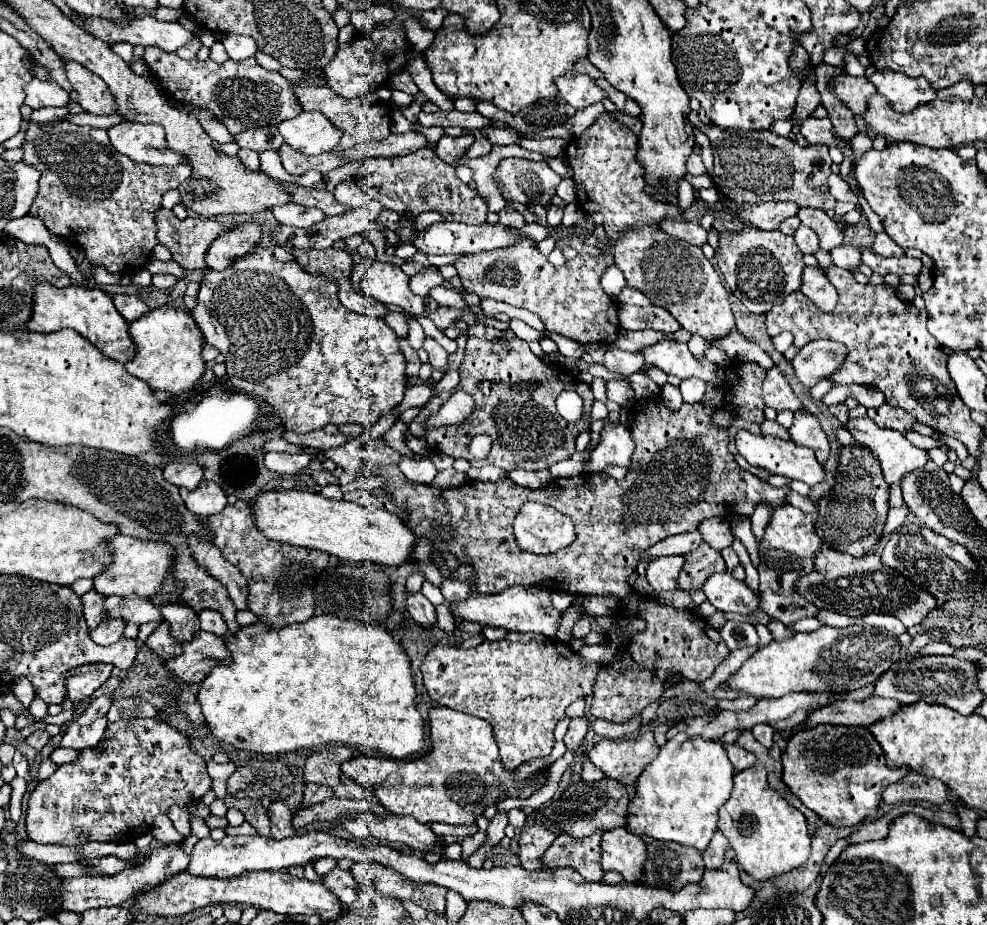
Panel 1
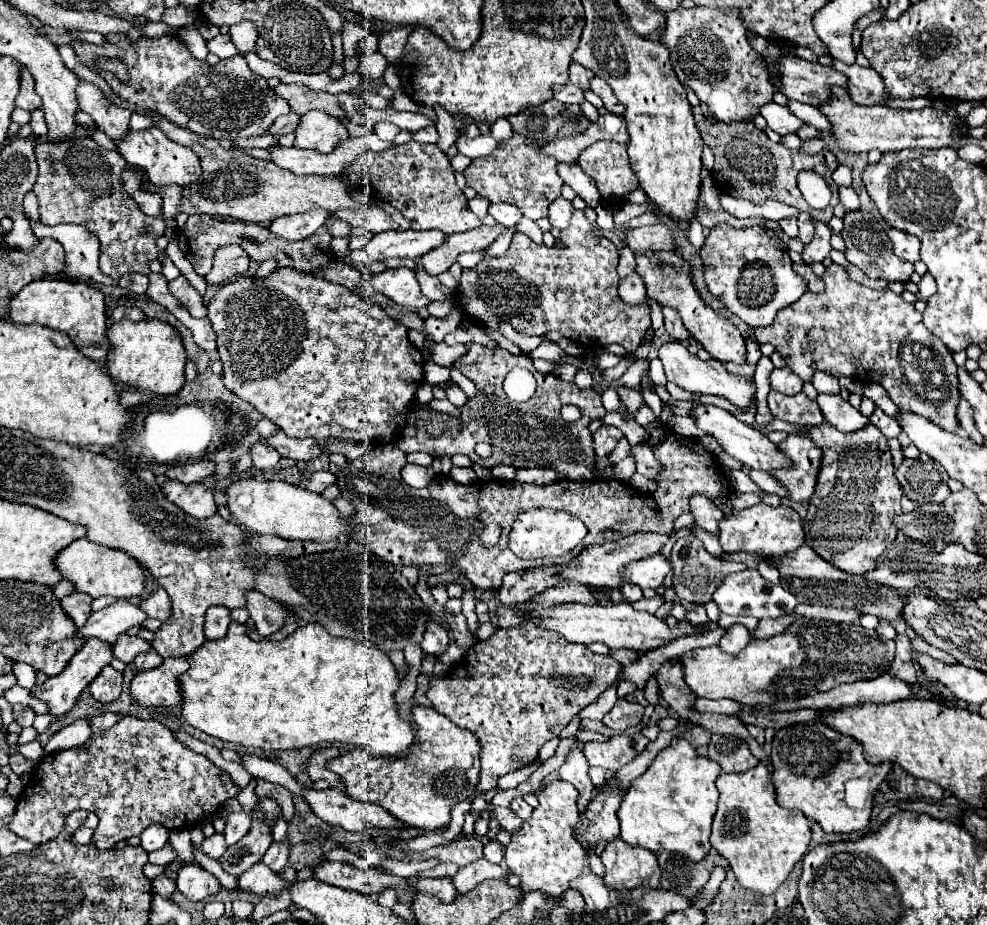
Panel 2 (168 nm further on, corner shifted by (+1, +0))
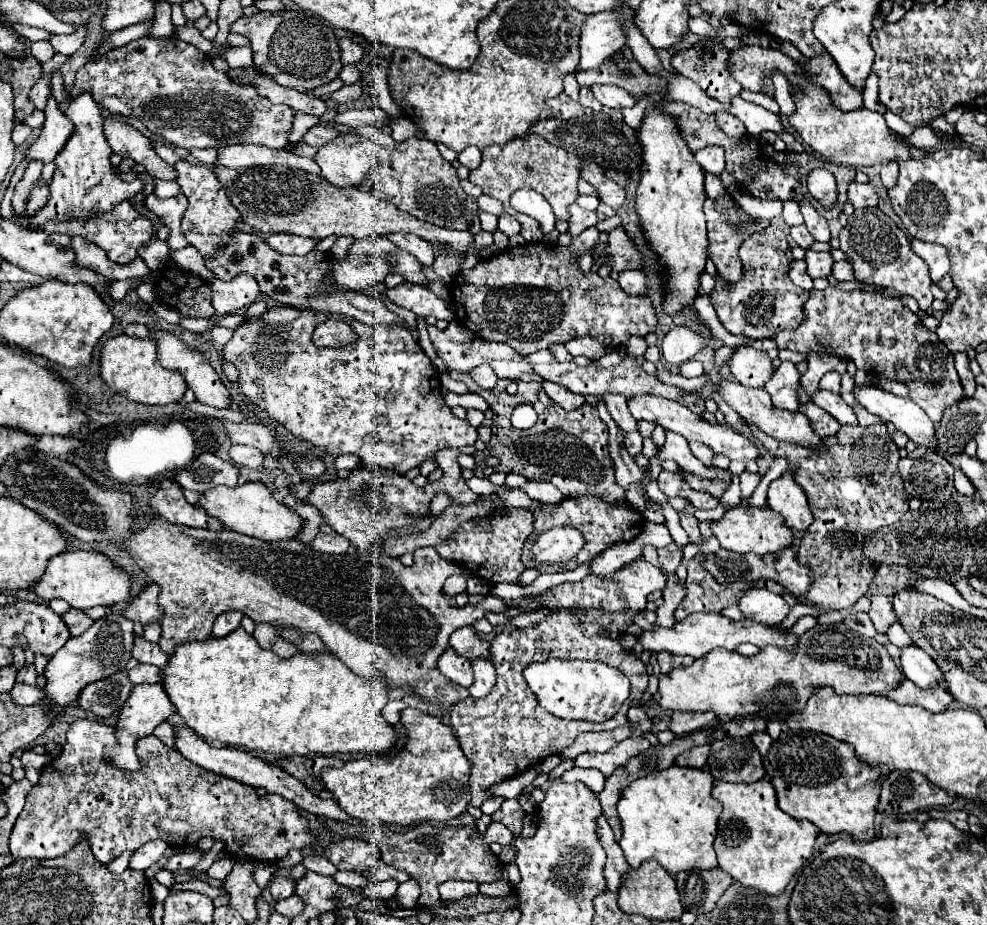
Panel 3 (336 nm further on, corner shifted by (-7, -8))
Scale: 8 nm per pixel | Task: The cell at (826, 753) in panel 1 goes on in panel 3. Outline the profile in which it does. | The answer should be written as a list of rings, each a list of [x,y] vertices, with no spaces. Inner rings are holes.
[[[784,729],[768,755],[762,759],[766,777],[776,789],[778,807],[794,819],[812,821],[822,833],[848,833],[856,841],[872,841],[878,791],[882,781],[870,781],[858,787],[858,773],[864,765],[854,757],[854,749],[834,737],[816,731]]]

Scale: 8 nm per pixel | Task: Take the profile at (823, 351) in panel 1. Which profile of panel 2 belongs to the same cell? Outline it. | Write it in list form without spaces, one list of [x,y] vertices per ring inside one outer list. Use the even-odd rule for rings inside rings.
[[[784,367],[784,369],[774,369],[772,371],[770,385],[776,391],[782,391],[786,395],[794,395],[794,393],[800,393],[802,391],[804,381],[798,375],[794,375],[788,367]]]

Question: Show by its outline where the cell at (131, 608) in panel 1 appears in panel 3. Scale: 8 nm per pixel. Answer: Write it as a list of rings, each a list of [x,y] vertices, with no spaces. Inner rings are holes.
[[[114,613],[94,621],[94,625],[86,629],[80,637],[70,637],[66,645],[50,657],[44,669],[46,685],[44,685],[42,701],[48,701],[48,705],[58,703],[58,707],[70,707],[70,709],[76,707],[76,699],[88,683],[106,679],[116,671],[124,671],[126,663],[132,657],[130,653],[132,653],[134,637],[136,635],[132,631],[132,623],[122,615],[114,615]]]

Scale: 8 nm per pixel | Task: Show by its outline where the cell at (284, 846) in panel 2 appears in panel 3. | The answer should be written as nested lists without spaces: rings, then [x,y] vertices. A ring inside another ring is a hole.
[[[274,877],[272,883],[270,883],[270,893],[272,893],[274,901],[288,899],[294,893],[294,883],[284,879],[284,877]]]

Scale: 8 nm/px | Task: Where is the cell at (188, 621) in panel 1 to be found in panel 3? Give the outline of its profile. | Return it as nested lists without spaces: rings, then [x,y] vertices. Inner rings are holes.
[[[156,583],[146,585],[146,587],[130,601],[130,605],[122,611],[122,615],[124,615],[126,619],[140,621],[140,623],[148,623],[148,621],[160,623],[162,611],[160,611],[160,607],[158,607],[158,593],[160,593],[160,587],[158,587]]]

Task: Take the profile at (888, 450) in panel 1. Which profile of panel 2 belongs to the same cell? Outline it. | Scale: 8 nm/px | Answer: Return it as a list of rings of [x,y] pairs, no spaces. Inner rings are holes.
[[[818,395],[816,403],[824,415],[824,421],[842,433],[854,433],[870,425],[870,419],[840,395]]]

